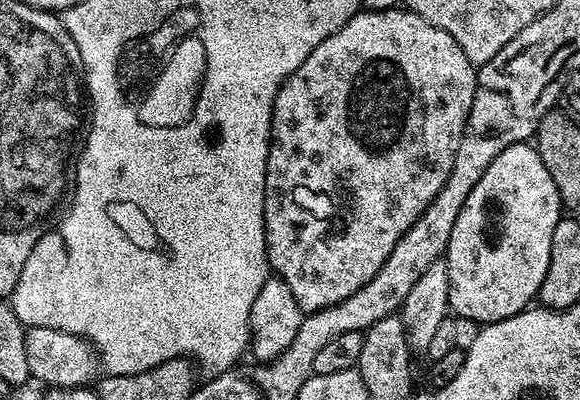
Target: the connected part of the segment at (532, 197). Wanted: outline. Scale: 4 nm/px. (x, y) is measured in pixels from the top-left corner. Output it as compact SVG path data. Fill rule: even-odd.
M527 142L515 143L494 161L482 173L478 185L470 189L470 197L462 205L458 219L454 221L454 230L450 232L450 241L446 252L448 265L448 305L453 316L470 317L470 321L481 325L497 323L514 317L525 310L528 303L540 294L542 277L550 265L550 241L554 241L554 225L562 218L560 194L546 169L542 157L535 146Z

